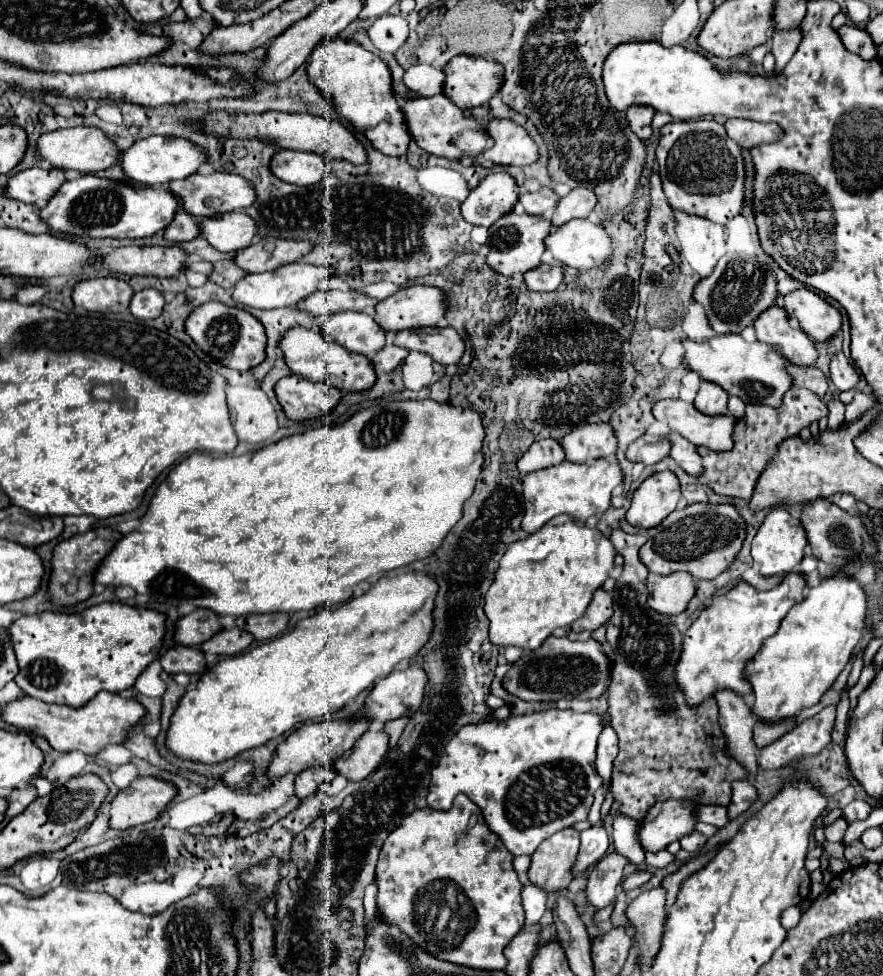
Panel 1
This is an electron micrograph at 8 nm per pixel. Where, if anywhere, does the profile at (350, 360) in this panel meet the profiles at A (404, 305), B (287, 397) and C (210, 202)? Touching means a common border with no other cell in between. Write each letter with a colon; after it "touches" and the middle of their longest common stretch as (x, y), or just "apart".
A: apart
B: touches (317, 381)
C: apart

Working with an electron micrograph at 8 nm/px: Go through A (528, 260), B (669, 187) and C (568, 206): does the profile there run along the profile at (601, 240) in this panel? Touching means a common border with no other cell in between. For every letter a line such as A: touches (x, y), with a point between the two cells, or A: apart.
A: touches (545, 237)
B: apart
C: touches (569, 220)

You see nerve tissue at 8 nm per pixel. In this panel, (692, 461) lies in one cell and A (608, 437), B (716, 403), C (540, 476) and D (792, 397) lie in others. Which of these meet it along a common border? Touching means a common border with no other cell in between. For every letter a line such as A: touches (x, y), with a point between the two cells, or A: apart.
A: apart
B: apart
C: apart
D: touches (701, 461)

